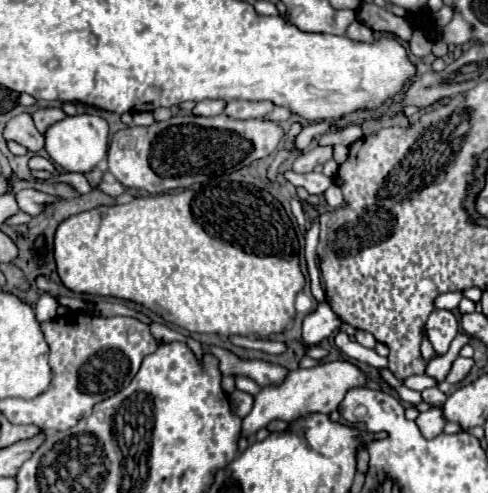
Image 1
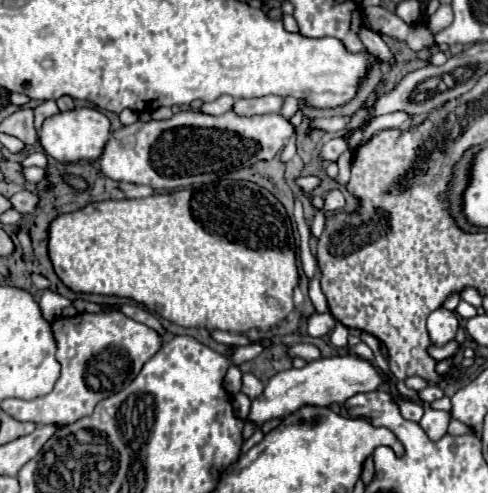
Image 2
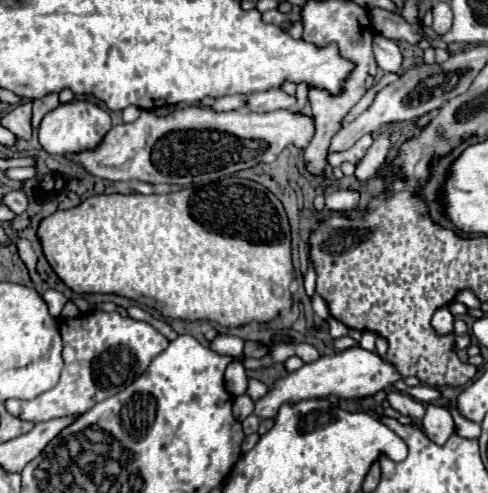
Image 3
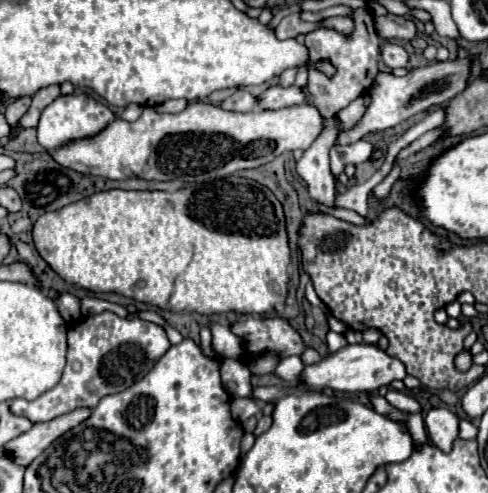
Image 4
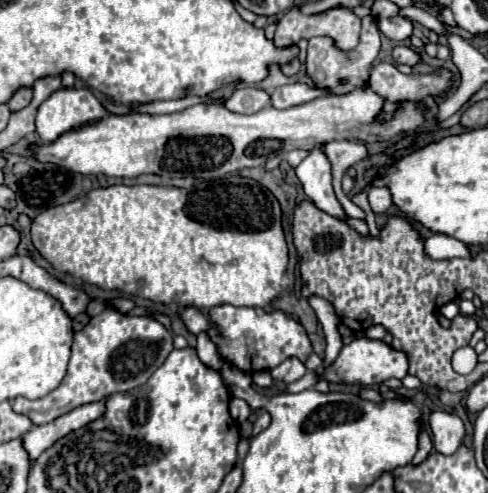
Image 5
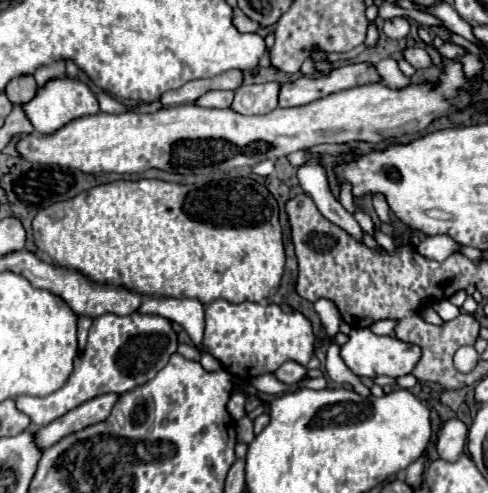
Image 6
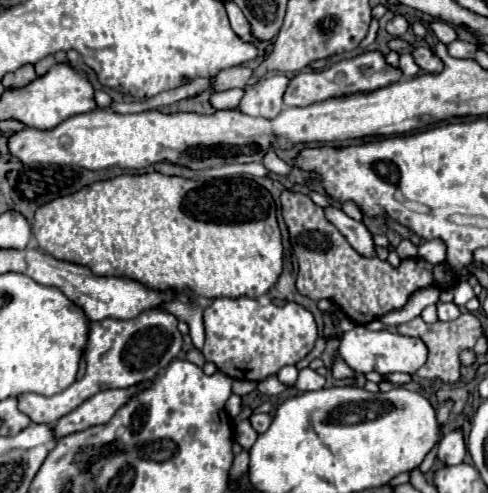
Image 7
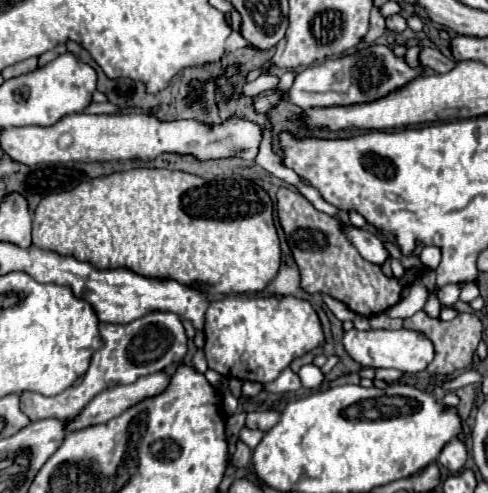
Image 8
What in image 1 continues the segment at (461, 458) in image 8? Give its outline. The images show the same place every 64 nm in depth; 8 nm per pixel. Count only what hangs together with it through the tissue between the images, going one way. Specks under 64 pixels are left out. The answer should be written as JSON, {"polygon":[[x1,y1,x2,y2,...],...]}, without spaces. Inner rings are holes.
{"polygon":[[430,408,426,412,420,412,418,418,416,418,416,426,420,428,422,436,424,438,434,438,442,432,444,428,444,418,442,418,442,410,436,410,436,408]]}

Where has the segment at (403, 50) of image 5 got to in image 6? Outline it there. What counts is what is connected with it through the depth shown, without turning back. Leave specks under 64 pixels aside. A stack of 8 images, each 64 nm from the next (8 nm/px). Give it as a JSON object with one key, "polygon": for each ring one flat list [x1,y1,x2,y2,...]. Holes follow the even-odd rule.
{"polygon":[[406,48,404,50,404,60,408,64,412,64,414,68,428,68,428,66,432,66,430,56,428,56,428,52,424,48]]}

